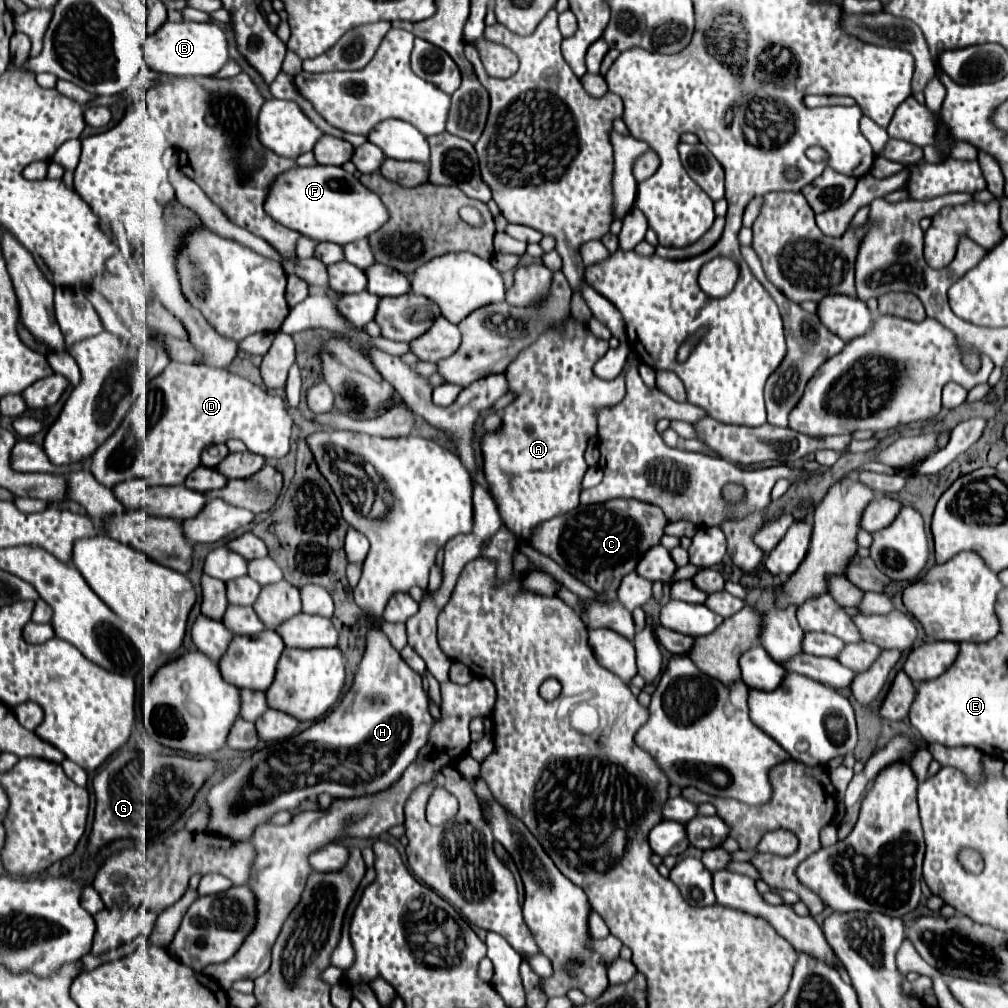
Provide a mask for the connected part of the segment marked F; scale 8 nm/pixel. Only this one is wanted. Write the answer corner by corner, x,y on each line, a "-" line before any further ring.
310,166
294,168
276,178
272,192
268,194
268,204
264,210
280,224
302,232
316,242
348,244
368,238
380,230
388,220
388,208
382,204
380,196
368,190
354,174
348,174
340,166

